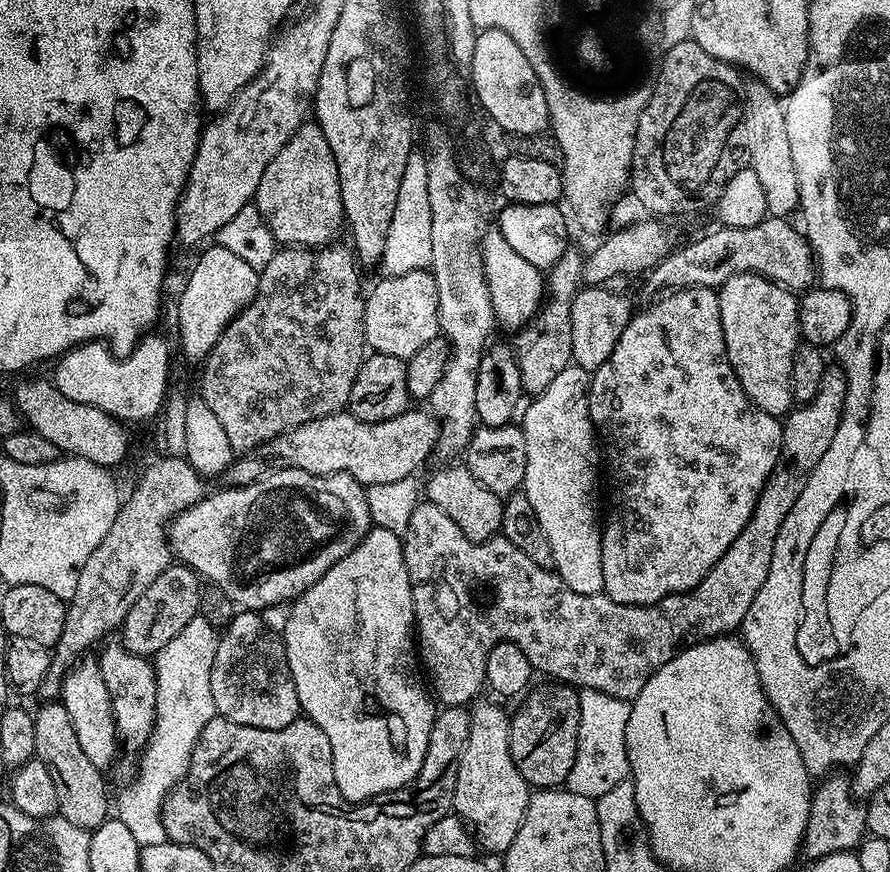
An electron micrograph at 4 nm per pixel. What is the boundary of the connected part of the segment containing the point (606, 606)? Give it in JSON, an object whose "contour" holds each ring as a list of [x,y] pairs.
{"contour":[[[836,366],[825,367],[822,374],[822,383],[818,385],[818,394],[814,394],[812,402],[793,407],[788,415],[783,417],[784,433],[782,434],[782,450],[778,454],[778,462],[774,466],[770,478],[766,478],[766,486],[762,486],[762,494],[754,506],[754,514],[750,514],[750,522],[746,522],[746,526],[742,526],[742,534],[738,534],[738,538],[734,538],[734,542],[730,542],[730,550],[726,550],[726,554],[722,554],[722,558],[718,558],[718,562],[714,562],[714,566],[706,574],[706,578],[702,578],[702,582],[698,582],[698,586],[694,586],[685,593],[675,592],[653,604],[619,604],[603,594],[598,596],[578,594],[574,590],[570,590],[570,586],[566,586],[566,582],[562,582],[562,578],[556,575],[552,568],[543,568],[538,566],[538,562],[530,562],[530,558],[526,558],[524,551],[516,543],[509,540],[507,536],[503,534],[491,536],[486,542],[472,544],[470,538],[466,538],[466,534],[462,534],[462,530],[458,530],[458,526],[454,526],[454,522],[450,522],[450,518],[446,518],[446,514],[442,514],[442,510],[438,510],[438,506],[434,506],[430,502],[420,502],[410,515],[410,522],[406,526],[402,539],[404,541],[406,574],[410,578],[410,586],[412,587],[412,608],[416,612],[414,632],[418,637],[418,656],[422,661],[422,668],[426,676],[426,671],[428,671],[429,677],[427,676],[427,679],[430,681],[430,688],[435,699],[444,706],[471,705],[477,699],[478,693],[476,691],[485,687],[484,671],[490,650],[498,642],[509,640],[518,645],[522,654],[526,654],[526,658],[530,658],[533,669],[537,673],[545,672],[546,675],[552,676],[548,678],[553,681],[567,684],[577,690],[581,688],[598,690],[602,694],[610,694],[614,698],[622,698],[630,702],[638,694],[638,690],[642,690],[642,686],[646,686],[649,678],[659,668],[666,666],[666,662],[670,662],[670,658],[674,658],[682,649],[700,644],[703,640],[713,640],[716,636],[735,633],[735,628],[737,631],[744,623],[746,610],[750,610],[750,602],[754,602],[758,590],[762,590],[762,582],[766,582],[766,574],[770,574],[770,558],[774,558],[774,538],[778,538],[778,530],[782,530],[782,522],[786,522],[790,509],[798,502],[798,494],[802,494],[802,486],[806,486],[806,478],[814,470],[814,466],[818,466],[822,454],[826,454],[827,448],[830,447],[830,438],[834,438],[834,430],[838,430],[838,422],[844,409],[845,398],[846,378],[843,372]]]}

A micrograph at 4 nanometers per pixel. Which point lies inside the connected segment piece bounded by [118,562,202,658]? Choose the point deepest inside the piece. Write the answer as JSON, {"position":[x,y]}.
{"position":[173,599]}

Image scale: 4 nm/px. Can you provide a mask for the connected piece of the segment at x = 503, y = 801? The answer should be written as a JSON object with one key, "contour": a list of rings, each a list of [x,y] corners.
{"contour":[[[477,699],[469,711],[469,737],[458,762],[456,793],[452,799],[455,815],[468,825],[473,837],[488,852],[504,854],[522,825],[530,785],[514,766],[508,741],[510,718],[496,704]]]}

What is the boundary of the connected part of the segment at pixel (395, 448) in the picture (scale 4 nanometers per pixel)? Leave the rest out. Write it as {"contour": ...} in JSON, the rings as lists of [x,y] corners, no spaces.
{"contour":[[[341,410],[323,416],[314,418],[297,428],[286,430],[282,435],[275,436],[270,441],[272,448],[272,465],[273,469],[277,468],[297,468],[306,470],[306,474],[315,476],[333,476],[341,472],[350,474],[360,484],[365,486],[382,483],[394,483],[407,476],[415,477],[417,471],[423,466],[428,455],[436,452],[436,439],[440,437],[440,426],[431,411],[415,412],[409,410],[398,414],[398,418],[390,418],[386,422],[362,422],[354,418],[352,413],[347,410]]]}

